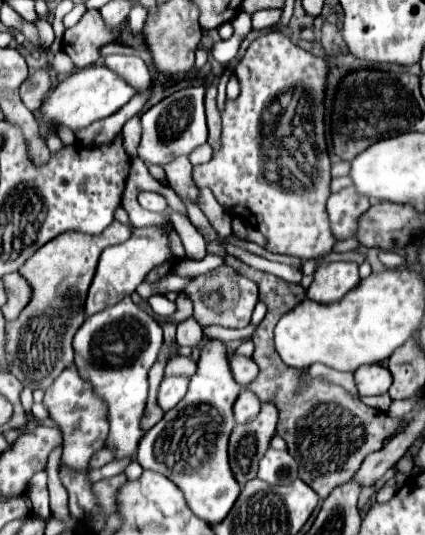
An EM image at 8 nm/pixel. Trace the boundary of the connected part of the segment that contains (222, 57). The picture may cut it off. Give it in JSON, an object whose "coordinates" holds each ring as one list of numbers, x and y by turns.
{"coordinates":[[235,31,235,35,233,35,231,39,227,39,227,41,217,41,217,43,211,47,211,49,213,49,213,57,215,57,217,61,221,61,221,63,231,61,231,59,237,55,237,49,239,49,243,37,245,37,245,33]]}

